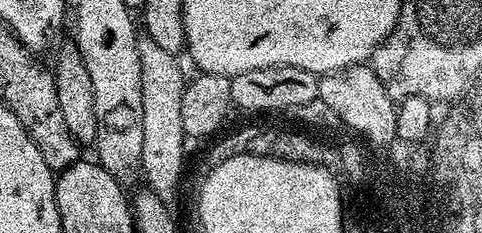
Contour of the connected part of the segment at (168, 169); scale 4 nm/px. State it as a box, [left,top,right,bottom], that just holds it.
[139,37,187,199]

